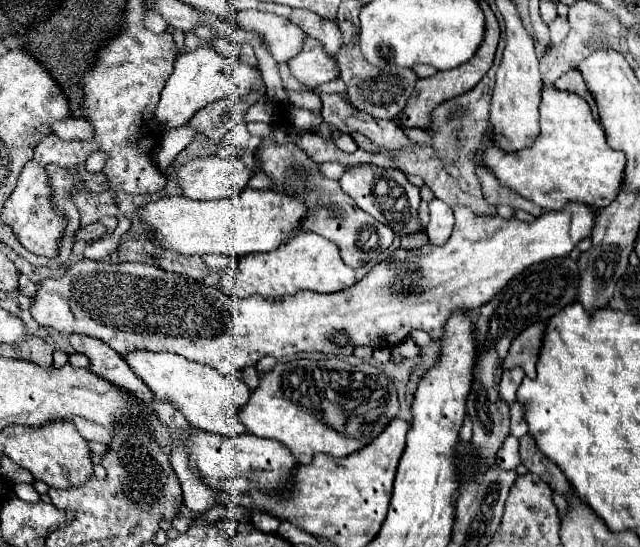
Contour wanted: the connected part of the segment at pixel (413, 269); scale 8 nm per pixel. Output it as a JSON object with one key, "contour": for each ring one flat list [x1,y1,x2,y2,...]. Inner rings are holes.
{"contour":[[567,205,565,209,561,211,547,211,543,213,541,217,537,217,533,223,523,223,523,221,517,221,517,219,501,219,499,215,493,215,493,217,473,217,473,213,465,207,453,207,455,211,455,229,453,229,453,235,449,237,449,241,441,247,435,247,435,245,425,245,421,249,413,249,413,251,405,251,405,249,397,249,389,259,385,259,383,263,375,265,359,283,355,283,353,287,349,289,343,289,339,293,333,293,333,295,321,295,321,293,313,293,313,291,299,291,297,295,289,295,289,297,283,297,279,301,265,301,261,295,253,295,253,297,245,297,245,299,237,299,237,297,229,297,229,293,225,293,223,289,217,289,217,287,209,287,209,285,203,285,187,275,181,275,181,273,171,273,171,271,165,271,165,269,159,269,159,267,153,267,153,265,143,265,143,263,111,263,111,261,91,261,91,259,83,259,75,265,69,267,67,273,63,273,61,277,57,279,45,279,39,289,37,289,37,295,33,297,33,307,31,307,31,315,45,327,51,327,59,333,83,333,83,335,91,335,91,337,97,337,101,341,105,341,107,345,111,345,119,355,125,355,125,353,131,353,131,351,171,351,171,353,179,353,187,359,193,359,193,361,199,361,199,363,205,363,209,367,213,367,215,371,227,375,227,377,237,377,239,381,243,381,243,369,245,367,253,367,259,359,263,359,265,355,271,355,271,357,285,357,285,355,293,355,302,352,321,352,321,353,335,353,335,355,351,355,353,353,353,347,355,345,369,345,369,347,391,347,391,345,399,345,401,341,405,341,405,337,409,337,409,333,413,329,421,329,425,331,431,339,439,341,445,333,445,323,447,319,451,317,451,313,455,311,463,311,467,313,469,309,477,309,481,305,485,305,487,301,491,301,491,297,505,287,505,283,509,283,511,277,519,275,523,269,527,269,529,265,533,263,541,263,541,261,547,261,547,259,555,259,555,257,565,257,571,249,575,249,575,245,589,237,591,235,591,229,593,229,593,223,595,223,595,211,593,209,587,209,585,205],[335,331,343,331,347,337,349,337,349,343,339,347,331,341,331,335]]}

